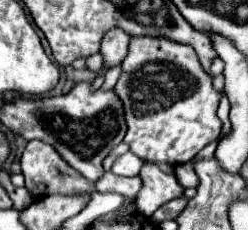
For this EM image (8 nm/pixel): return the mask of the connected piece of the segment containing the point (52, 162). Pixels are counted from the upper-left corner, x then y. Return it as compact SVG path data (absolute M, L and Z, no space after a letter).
M31 140L21 156L21 170L25 176L25 188L31 196L43 198L45 194L73 194L77 190L93 192L93 182L81 178L77 170L73 170L65 160L57 154L57 150L41 140Z

